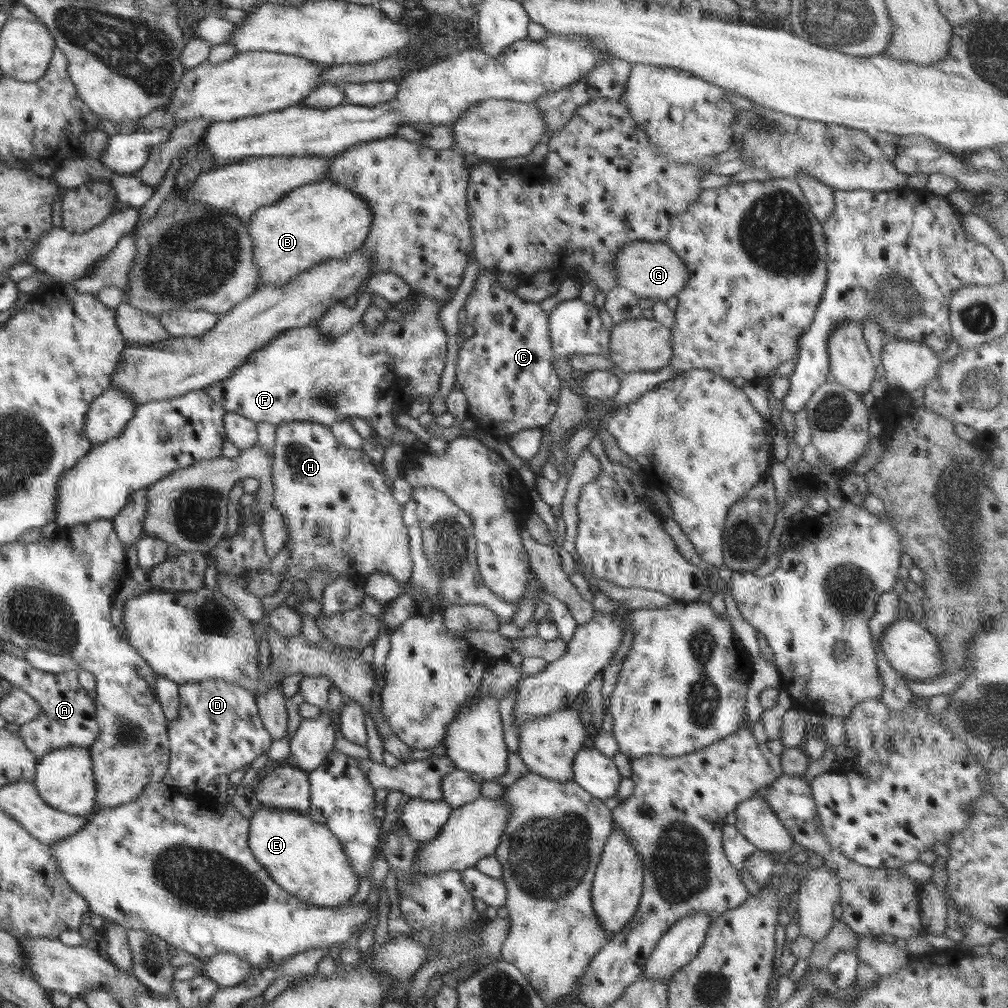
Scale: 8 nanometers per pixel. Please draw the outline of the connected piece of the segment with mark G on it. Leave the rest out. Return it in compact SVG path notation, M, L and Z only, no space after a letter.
M663 241L629 242L617 252L614 272L617 286L631 290L636 296L666 301L684 288L689 274L681 258Z

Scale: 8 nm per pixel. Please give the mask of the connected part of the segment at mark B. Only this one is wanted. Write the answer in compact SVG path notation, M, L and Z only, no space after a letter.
M322 180L289 190L280 200L255 210L244 223L254 245L254 264L259 274L257 286L282 286L300 272L306 272L331 258L344 258L361 248L372 226L372 213L359 194L335 182Z

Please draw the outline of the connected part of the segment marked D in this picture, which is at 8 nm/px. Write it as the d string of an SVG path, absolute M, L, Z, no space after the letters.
M220 679L179 685L179 715L177 720L166 724L170 749L169 769L166 775L174 789L195 786L196 789L203 790L213 778L243 769L270 748L273 740L262 724L255 697L239 684Z

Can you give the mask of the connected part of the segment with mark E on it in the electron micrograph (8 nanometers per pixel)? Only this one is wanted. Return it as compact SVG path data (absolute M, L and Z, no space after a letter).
M254 805L251 817L248 848L276 885L308 905L348 906L360 881L350 868L337 836L327 826L312 820L308 814L257 805Z

